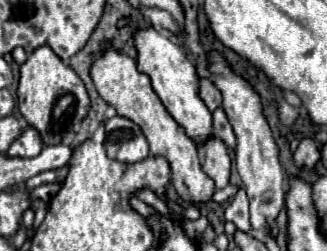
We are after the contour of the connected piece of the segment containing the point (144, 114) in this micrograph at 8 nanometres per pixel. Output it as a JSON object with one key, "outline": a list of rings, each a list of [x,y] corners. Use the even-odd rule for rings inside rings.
{"outline":[[[108,49],[108,53],[104,53],[104,57],[100,61],[94,61],[90,75],[92,75],[92,81],[94,81],[100,97],[108,105],[112,105],[118,115],[134,121],[142,129],[144,137],[148,139],[150,153],[154,157],[158,157],[158,155],[166,157],[166,161],[170,163],[170,171],[172,171],[172,185],[174,185],[176,193],[180,195],[180,199],[188,201],[192,205],[208,203],[216,191],[216,185],[200,167],[196,143],[186,135],[184,127],[178,125],[172,119],[172,115],[166,111],[166,107],[154,93],[148,75],[144,75],[136,69],[136,61],[128,55],[120,55],[116,49]]]}

